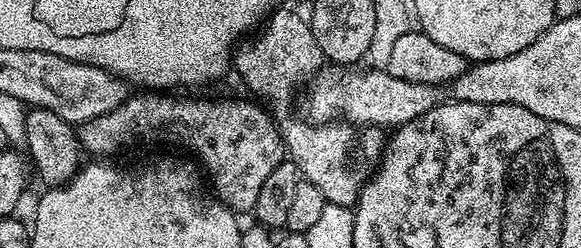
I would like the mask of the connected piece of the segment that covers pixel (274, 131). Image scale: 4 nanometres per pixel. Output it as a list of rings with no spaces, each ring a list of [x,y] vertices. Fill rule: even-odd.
[[[156,92],[144,93],[148,94],[130,96],[113,111],[80,123],[78,137],[81,147],[87,153],[89,150],[92,156],[112,156],[108,154],[130,145],[135,138],[185,142],[196,153],[195,161],[210,179],[216,197],[234,212],[252,212],[266,176],[286,158],[282,130],[273,115],[255,101],[208,102],[194,98],[172,98],[170,94]]]

